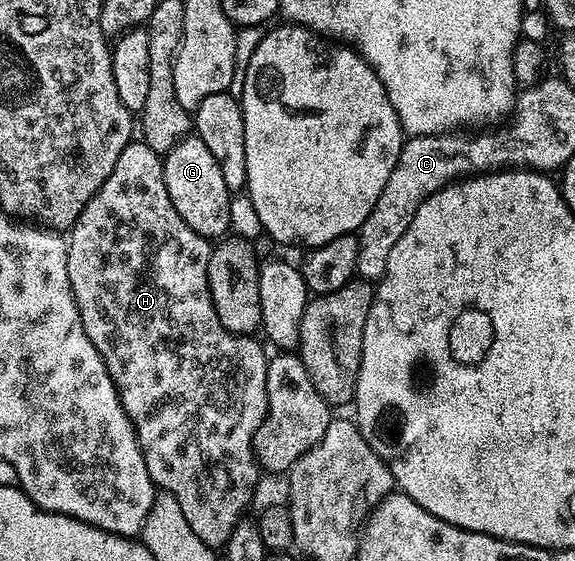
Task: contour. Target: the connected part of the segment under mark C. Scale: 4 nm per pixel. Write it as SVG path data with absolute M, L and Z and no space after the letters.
M444 134L404 139L397 166L393 166L393 174L389 174L389 182L385 182L385 190L381 190L381 198L377 198L377 206L373 206L369 218L365 218L357 233L359 253L355 271L362 279L368 282L383 279L385 266L389 266L389 253L393 251L393 246L397 246L401 234L409 230L409 222L413 222L413 214L417 214L417 206L421 206L425 198L441 190L446 184L453 184L470 176L522 167L523 151L514 135L507 140L498 140L495 136L475 136L470 140L467 136L470 135Z

